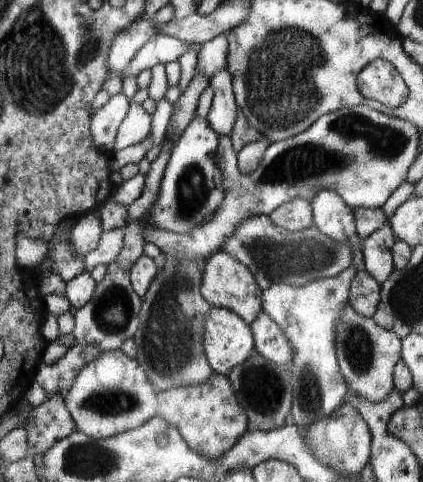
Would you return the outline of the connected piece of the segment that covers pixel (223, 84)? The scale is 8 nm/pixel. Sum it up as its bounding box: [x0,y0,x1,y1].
[206,64,239,136]

